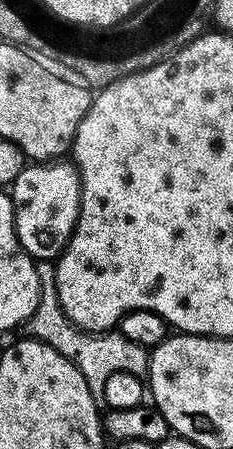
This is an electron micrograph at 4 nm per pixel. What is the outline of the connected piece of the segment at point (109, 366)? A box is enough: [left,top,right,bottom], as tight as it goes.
[28,260,150,402]

